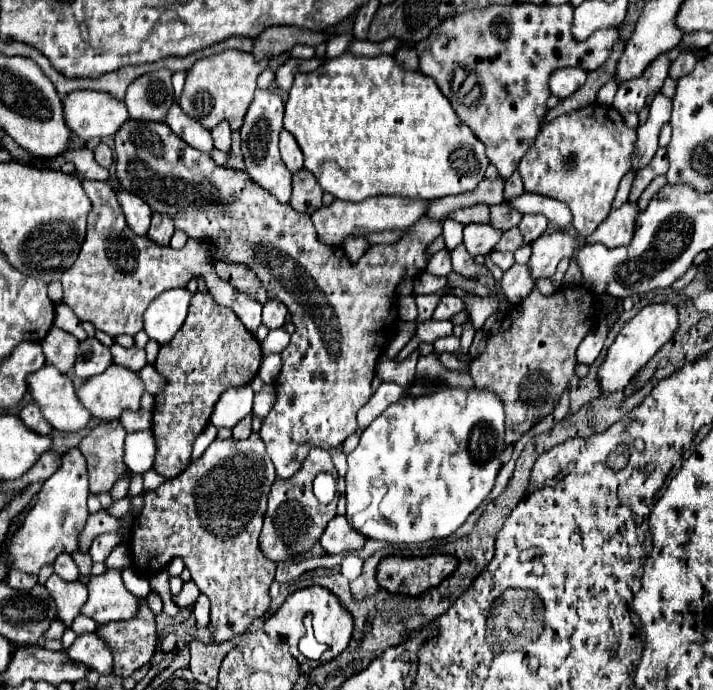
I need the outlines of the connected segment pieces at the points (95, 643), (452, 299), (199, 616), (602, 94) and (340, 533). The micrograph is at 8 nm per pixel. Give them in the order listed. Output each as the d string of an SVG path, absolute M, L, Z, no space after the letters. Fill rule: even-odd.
M97 634L77 636L77 640L71 644L69 650L65 650L65 654L75 662L85 664L89 670L111 674L111 650L103 640L99 640Z
M445 294L445 296L441 298L441 302L439 302L439 306L435 308L433 318L435 318L435 320L449 320L453 314L461 312L463 308L465 308L465 306L463 306L463 300L461 300L461 298L457 298L455 294Z
M201 594L193 606L193 614L195 614L195 620L197 624L205 626L205 622L209 622L209 600Z
M609 80L609 82L599 90L599 94L597 94L597 102L611 106L615 92L617 92L617 82L615 82L615 80Z
M335 516L335 518L327 524L323 536L319 538L319 544L323 546L323 550L325 550L327 554L355 552L355 550L363 548L365 536L359 536L359 532L355 532L355 530L347 524L345 516Z

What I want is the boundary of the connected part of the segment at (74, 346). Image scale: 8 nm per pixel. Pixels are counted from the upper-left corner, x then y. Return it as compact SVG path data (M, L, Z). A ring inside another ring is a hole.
M53 326L51 332L43 338L41 346L45 354L45 364L55 366L61 374L67 374L75 366L79 354L79 340L69 332Z

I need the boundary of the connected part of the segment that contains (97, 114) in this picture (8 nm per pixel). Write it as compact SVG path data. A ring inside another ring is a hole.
M75 90L63 100L63 108L69 130L73 130L81 140L91 140L95 136L113 136L119 126L129 118L123 100L115 100L111 94L99 90Z

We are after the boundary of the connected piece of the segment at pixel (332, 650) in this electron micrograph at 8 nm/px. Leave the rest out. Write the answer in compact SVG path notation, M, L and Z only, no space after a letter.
M309 586L309 588L303 588L303 590L293 592L293 594L281 604L281 608L265 620L263 632L267 632L269 636L277 634L277 636L287 638L287 644L291 646L291 654L295 656L295 660L299 660L299 664L303 664L303 654L297 650L297 644L299 644L299 638L305 636L303 618L305 618L307 614L313 616L313 628L315 628L315 638L317 638L317 642L323 642L323 644L329 646L327 654L325 654L319 662L327 662L327 660L339 656L339 652L343 652L343 648L347 648L347 644L349 644L349 640L351 640L353 620L351 620L349 612L343 610L343 606L341 606L341 602L337 600L337 596L333 596L333 594L331 594L327 588L323 588L323 586Z

